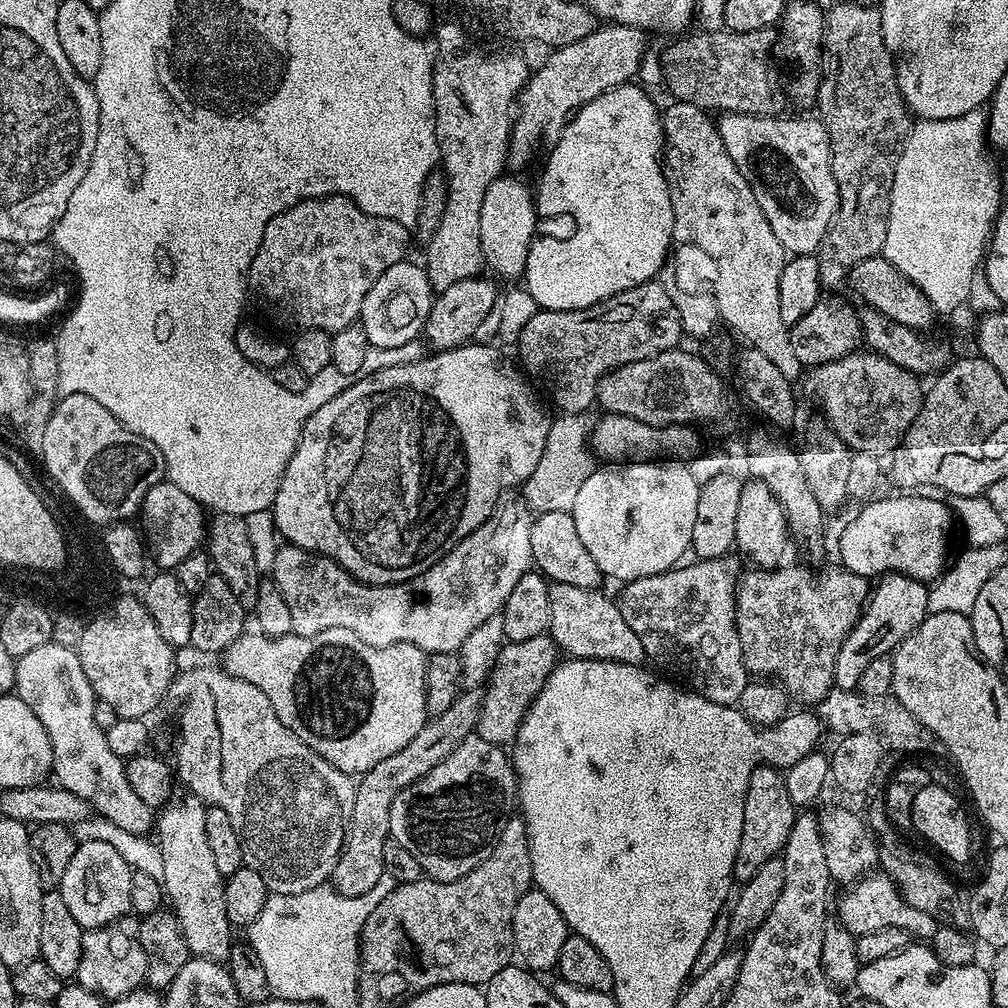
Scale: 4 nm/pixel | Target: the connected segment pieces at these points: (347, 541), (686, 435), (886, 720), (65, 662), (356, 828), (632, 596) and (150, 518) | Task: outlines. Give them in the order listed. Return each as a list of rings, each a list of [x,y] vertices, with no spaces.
[[[469,342],[461,348],[425,355],[423,360],[383,368],[369,376],[361,375],[353,379],[342,394],[330,398],[326,406],[318,406],[318,410],[314,410],[314,414],[310,414],[308,421],[300,428],[298,446],[282,474],[270,509],[270,517],[276,523],[277,530],[285,536],[283,539],[295,548],[330,557],[364,584],[379,586],[411,582],[415,576],[420,576],[430,570],[430,566],[437,564],[445,552],[458,546],[462,538],[478,530],[478,526],[482,526],[482,522],[492,515],[494,505],[505,495],[503,492],[515,484],[516,487],[523,485],[530,474],[534,474],[534,466],[538,466],[538,458],[542,458],[542,450],[546,450],[550,423],[550,416],[544,413],[539,398],[532,393],[533,385],[525,379],[521,369],[515,363],[507,364],[503,354],[492,347],[496,346],[488,342]]]
[[[613,412],[601,415],[601,420],[595,421],[590,432],[590,447],[597,457],[604,462],[643,462],[655,460],[657,462],[688,462],[701,451],[700,436],[695,427],[687,424],[672,424],[668,428],[650,426],[646,422],[638,422],[638,418],[626,418],[622,414]]]
[[[833,687],[832,691],[827,692],[820,700],[818,715],[821,725],[827,731],[829,728],[830,731],[837,732],[837,737],[843,738],[859,732],[875,732],[891,751],[899,754],[924,752],[927,748],[937,747],[938,744],[936,737],[923,724],[919,724],[914,714],[910,714],[910,710],[906,710],[906,706],[902,706],[902,702],[898,702],[891,694],[870,698],[861,696],[856,690]]]
[[[51,643],[37,646],[30,654],[22,654],[16,660],[14,692],[34,710],[50,738],[55,783],[70,790],[70,794],[78,794],[95,815],[114,822],[121,830],[135,836],[151,833],[154,810],[134,794],[125,761],[110,751],[104,730],[94,722],[97,699],[86,678],[86,670],[82,670],[79,651]]]
[[[461,691],[450,706],[450,710],[433,716],[425,722],[422,730],[418,730],[418,734],[414,734],[414,738],[410,738],[410,742],[406,746],[402,746],[402,750],[398,750],[398,754],[390,754],[390,758],[382,758],[382,762],[378,762],[378,766],[374,766],[369,772],[365,772],[359,777],[354,798],[354,810],[350,814],[350,822],[348,823],[346,843],[332,871],[331,887],[342,893],[343,896],[357,896],[358,894],[366,894],[370,890],[374,890],[374,886],[378,886],[378,882],[386,875],[382,850],[390,838],[388,831],[390,805],[394,802],[394,798],[406,786],[410,786],[415,780],[422,778],[430,770],[434,770],[434,766],[438,766],[438,762],[442,762],[442,758],[446,758],[446,754],[450,754],[466,737],[475,733],[476,723],[480,720],[481,707],[482,696],[479,691]]]
[[[729,554],[713,560],[688,563],[681,563],[669,572],[627,581],[618,595],[620,613],[622,618],[626,618],[626,626],[638,634],[638,642],[642,642],[644,655],[649,661],[653,660],[669,668],[674,675],[681,676],[691,691],[705,696],[710,702],[732,706],[739,701],[750,679],[748,667],[744,664],[742,642],[736,629],[736,590],[742,572],[741,561]]]
[[[161,482],[148,491],[140,503],[139,519],[144,519],[142,532],[146,537],[150,556],[156,559],[156,568],[175,570],[188,555],[201,547],[206,536],[206,512],[202,505],[190,494],[178,490],[170,482]]]

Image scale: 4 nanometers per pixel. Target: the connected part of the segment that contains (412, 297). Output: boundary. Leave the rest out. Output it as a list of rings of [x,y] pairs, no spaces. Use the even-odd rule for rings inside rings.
[[[411,259],[399,260],[390,270],[386,270],[370,286],[362,302],[359,323],[366,330],[366,338],[373,349],[402,346],[417,339],[424,332],[424,324],[432,309],[434,289],[428,281],[428,273],[423,267],[411,264]]]

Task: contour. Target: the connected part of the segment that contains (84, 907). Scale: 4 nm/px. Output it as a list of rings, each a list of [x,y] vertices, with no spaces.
[[[77,850],[74,858],[70,858],[70,866],[66,866],[66,874],[62,874],[59,886],[62,902],[66,902],[70,914],[80,923],[80,927],[101,928],[104,924],[114,922],[120,916],[132,912],[130,906],[131,866],[118,854],[118,850],[96,850],[100,852],[84,852]]]

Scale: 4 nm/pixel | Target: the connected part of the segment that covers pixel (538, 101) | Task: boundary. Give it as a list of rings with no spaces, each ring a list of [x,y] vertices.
[[[604,24],[594,30],[594,34],[586,34],[582,42],[570,42],[570,46],[551,49],[547,53],[544,65],[533,71],[524,84],[519,96],[516,97],[512,133],[508,139],[508,164],[511,167],[524,168],[532,160],[532,155],[540,148],[540,139],[545,136],[548,142],[554,142],[568,125],[570,117],[586,102],[598,98],[598,94],[606,94],[606,90],[614,90],[618,86],[629,83],[632,76],[640,68],[644,60],[644,39],[646,33],[643,28],[631,28],[621,24]]]

